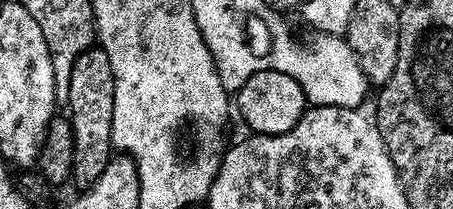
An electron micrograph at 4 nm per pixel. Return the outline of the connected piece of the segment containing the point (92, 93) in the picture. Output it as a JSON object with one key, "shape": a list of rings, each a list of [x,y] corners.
{"shape":[[[93,45],[86,48],[74,61],[74,69],[70,69],[70,97],[66,104],[66,116],[73,133],[73,163],[71,182],[77,183],[77,188],[87,189],[102,177],[102,169],[113,159],[112,126],[117,126],[118,120],[114,117],[114,69],[110,69],[110,57],[103,47]]]}

